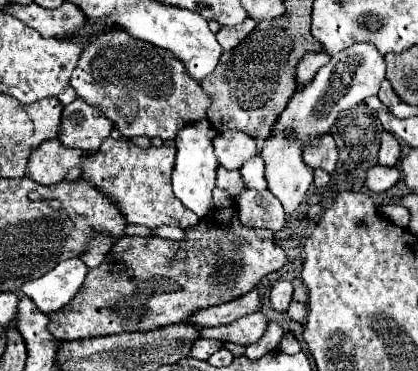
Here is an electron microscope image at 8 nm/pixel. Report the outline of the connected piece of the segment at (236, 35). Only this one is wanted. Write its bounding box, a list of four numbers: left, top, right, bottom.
[217,18,257,50]

